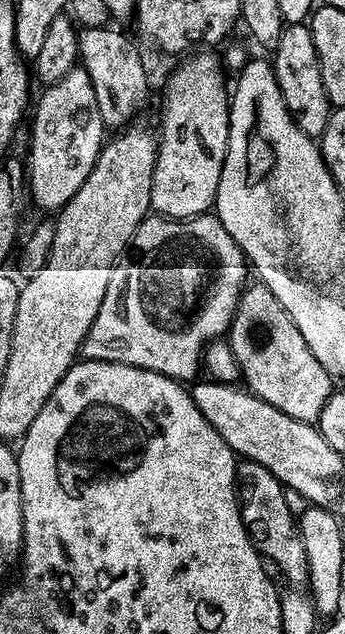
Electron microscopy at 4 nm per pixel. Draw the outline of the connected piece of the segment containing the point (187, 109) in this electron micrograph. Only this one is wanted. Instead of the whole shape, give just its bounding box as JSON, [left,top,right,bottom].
[151,49,231,218]

